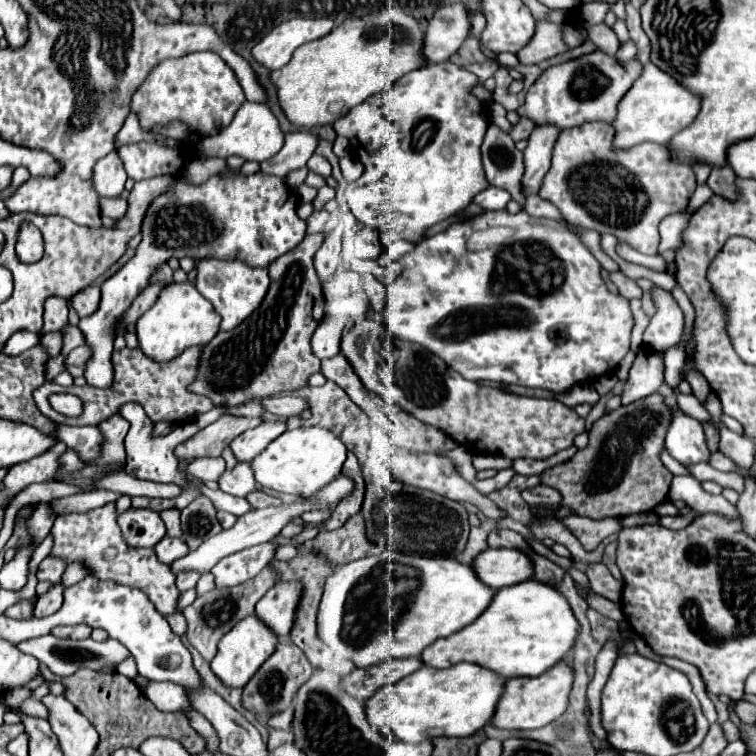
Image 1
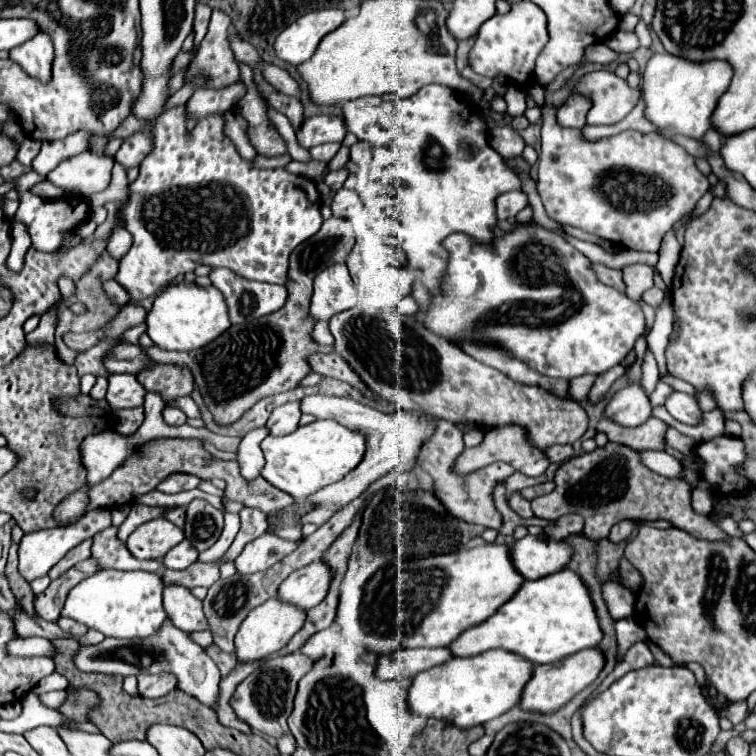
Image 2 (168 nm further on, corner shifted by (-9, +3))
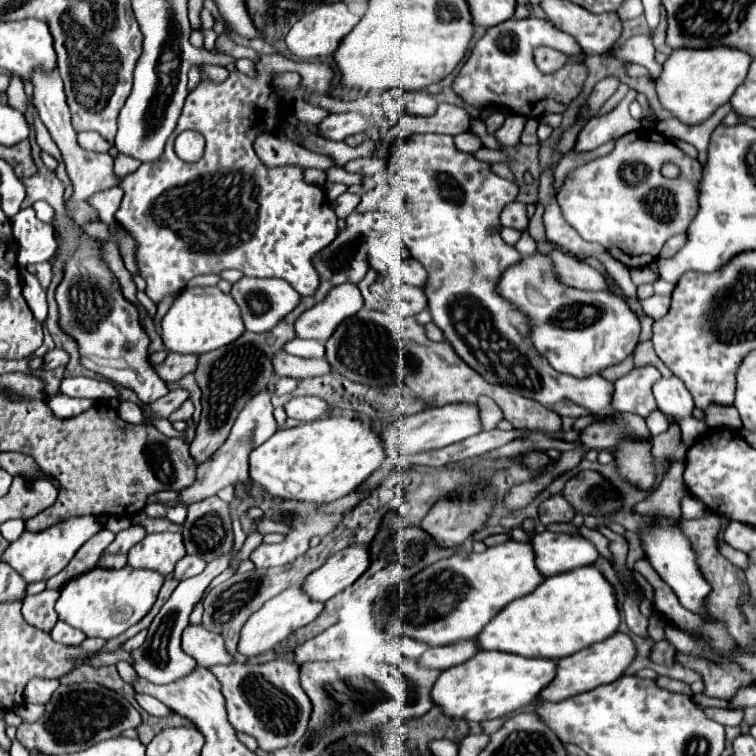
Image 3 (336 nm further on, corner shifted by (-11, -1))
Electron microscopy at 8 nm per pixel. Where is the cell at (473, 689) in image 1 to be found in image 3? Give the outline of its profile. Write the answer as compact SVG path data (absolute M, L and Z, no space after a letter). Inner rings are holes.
M479 650L471 660L443 670L435 688L431 688L433 704L439 704L447 716L483 722L509 716L531 704L539 692L555 678L557 664L547 658L525 658L497 650Z

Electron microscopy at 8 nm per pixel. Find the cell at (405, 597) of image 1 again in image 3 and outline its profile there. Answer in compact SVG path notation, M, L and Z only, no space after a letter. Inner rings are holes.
M507 540L491 546L481 554L453 554L427 566L423 572L405 580L383 600L375 602L375 616L385 624L399 616L403 622L415 624L415 636L431 646L453 644L455 640L469 640L477 636L485 624L499 614L515 598L531 594L541 582L543 574L535 568L535 552L531 542Z

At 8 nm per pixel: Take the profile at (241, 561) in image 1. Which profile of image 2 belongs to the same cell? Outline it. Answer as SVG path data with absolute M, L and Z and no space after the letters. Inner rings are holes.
M263 534L245 546L245 550L235 560L235 568L239 574L263 572L273 564L277 564L279 560L283 560L295 548L297 548L295 542L283 540L279 536Z

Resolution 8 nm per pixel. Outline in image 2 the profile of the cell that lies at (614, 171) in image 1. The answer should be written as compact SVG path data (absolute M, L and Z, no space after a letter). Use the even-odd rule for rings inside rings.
M542 106L541 114L543 128L537 190L547 214L561 224L569 224L605 240L613 240L615 244L629 250L659 252L665 232L683 214L691 212L709 188L707 178L695 166L695 158L687 154L679 144L659 136L657 132L643 134L637 130L625 130L593 142L587 140L577 128L557 126L556 108Z

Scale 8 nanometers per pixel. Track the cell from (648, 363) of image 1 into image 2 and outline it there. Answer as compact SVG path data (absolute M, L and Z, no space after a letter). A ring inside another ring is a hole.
M631 384L615 392L605 408L605 418L615 420L621 426L639 426L649 416L651 416L651 402L641 384Z

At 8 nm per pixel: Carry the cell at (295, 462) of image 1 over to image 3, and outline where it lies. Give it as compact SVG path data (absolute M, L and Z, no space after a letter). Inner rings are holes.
M323 418L277 430L249 454L249 476L269 494L283 500L327 504L357 490L387 458L383 440L359 418Z

